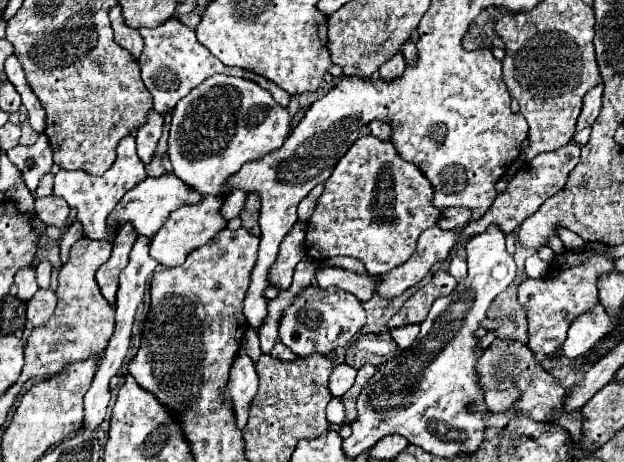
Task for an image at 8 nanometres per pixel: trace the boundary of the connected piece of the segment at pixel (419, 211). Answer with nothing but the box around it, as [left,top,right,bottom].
[306,136,440,274]

